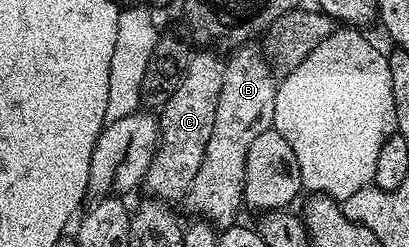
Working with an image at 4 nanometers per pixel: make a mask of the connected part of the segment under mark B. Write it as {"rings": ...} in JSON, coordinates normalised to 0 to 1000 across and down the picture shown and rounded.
{"rings":[[[616,186],[577,190],[560,215],[557,239],[550,247],[553,279],[548,283],[548,348],[538,348],[538,401],[528,413],[528,494],[518,494],[518,543],[509,555],[509,591],[499,607],[499,656],[489,656],[489,692],[479,700],[479,721],[469,721],[465,741],[465,769],[450,798],[450,826],[457,826],[477,862],[477,879],[491,883],[506,907],[523,911],[526,927],[540,931],[545,923],[575,919],[582,874],[582,854],[594,854],[597,814],[592,789],[597,785],[597,688],[606,656],[606,591],[616,591],[616,575],[626,575],[626,559],[636,559],[636,543],[663,530],[670,514],[670,449],[675,445],[675,381],[680,377],[682,328],[675,320],[670,291],[660,275],[660,247],[650,239],[643,198],[611,194]]]}

